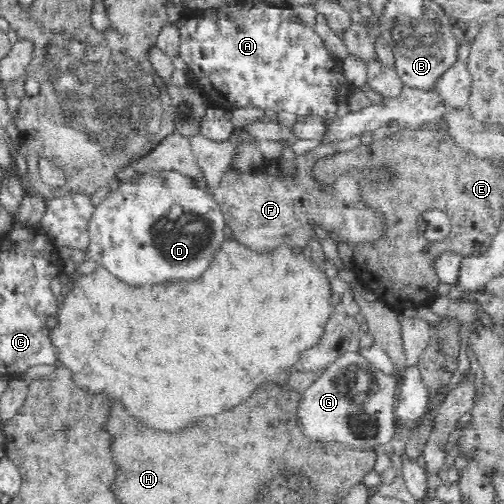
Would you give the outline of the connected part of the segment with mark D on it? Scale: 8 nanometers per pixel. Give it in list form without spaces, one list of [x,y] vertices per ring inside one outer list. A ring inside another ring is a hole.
[[[150,171],[110,191],[105,200],[96,205],[87,226],[88,256],[99,266],[109,270],[119,280],[136,287],[173,279],[192,279],[208,267],[214,250],[222,244],[224,217],[220,205],[207,189],[196,188],[186,175],[174,171]]]

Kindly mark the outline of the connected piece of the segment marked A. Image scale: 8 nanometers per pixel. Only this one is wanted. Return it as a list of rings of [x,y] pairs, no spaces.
[[[240,1],[221,9],[200,9],[194,18],[178,19],[178,56],[194,74],[194,85],[207,95],[209,104],[216,108],[234,110],[240,106],[292,112],[298,116],[313,115],[323,120],[348,114],[348,100],[353,89],[345,80],[340,61],[328,53],[324,41],[314,26],[302,23],[295,11],[288,7],[249,6]]]

